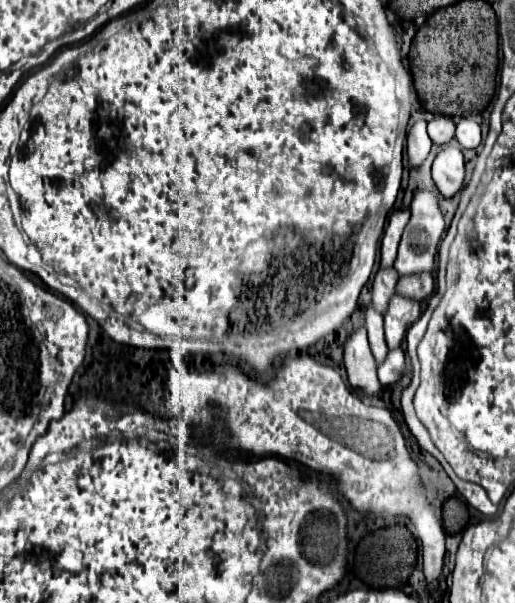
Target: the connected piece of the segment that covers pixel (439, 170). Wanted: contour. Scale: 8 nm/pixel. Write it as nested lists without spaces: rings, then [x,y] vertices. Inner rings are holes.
[[[454,142],[444,144],[436,154],[432,164],[432,178],[444,198],[454,196],[462,188],[464,156]]]

